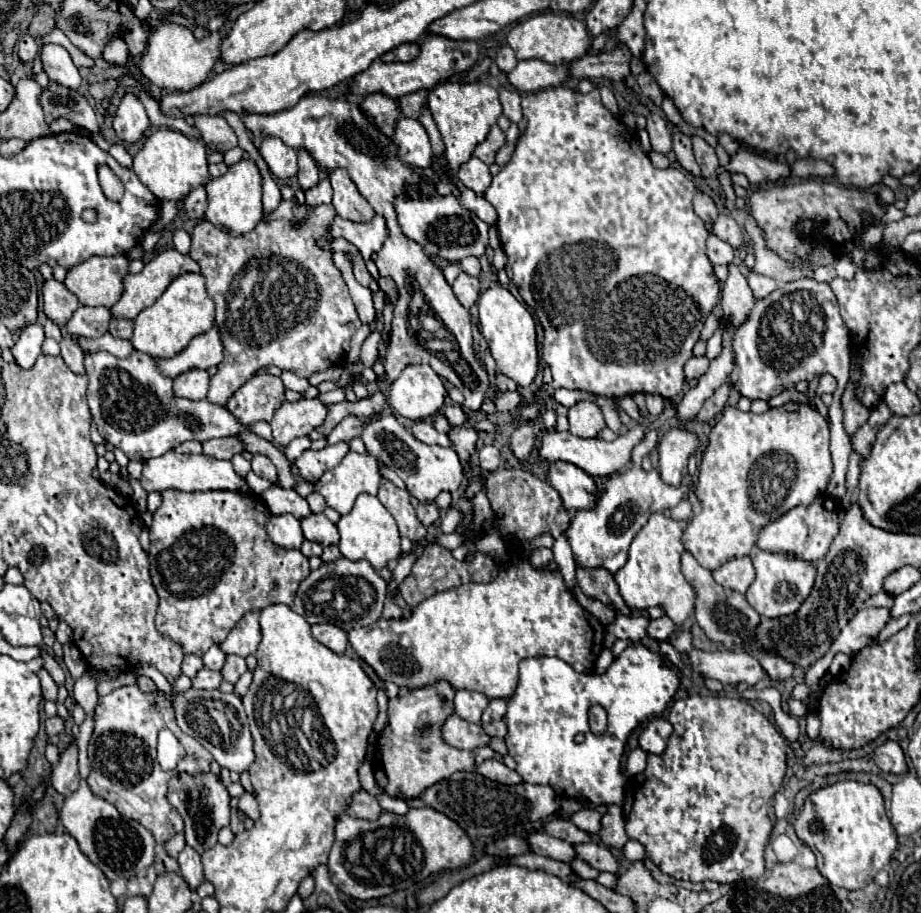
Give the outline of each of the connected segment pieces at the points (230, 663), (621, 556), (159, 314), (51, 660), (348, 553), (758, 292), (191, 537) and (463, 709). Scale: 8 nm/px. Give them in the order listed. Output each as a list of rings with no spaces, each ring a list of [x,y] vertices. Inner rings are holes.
[[[229,655],[225,659],[225,665],[221,669],[221,675],[223,675],[223,681],[227,683],[237,683],[237,679],[247,671],[247,665],[245,665],[245,659],[243,657],[237,657],[237,655]]]
[[[648,429],[645,432],[645,443],[641,443],[641,448],[634,448],[632,452],[633,469],[623,475],[615,473],[605,481],[605,489],[601,491],[599,503],[595,509],[575,511],[565,531],[565,537],[573,549],[577,567],[589,567],[589,569],[603,567],[609,573],[619,571],[627,563],[627,551],[629,551],[633,537],[647,523],[649,515],[653,511],[665,511],[667,507],[675,507],[687,493],[691,485],[689,475],[685,477],[683,485],[671,487],[661,481],[657,469],[651,469],[651,471],[641,469],[642,458],[657,446],[658,440],[657,431]]]
[[[185,273],[171,281],[165,293],[147,309],[143,309],[135,317],[135,333],[131,343],[137,351],[147,353],[157,359],[175,357],[179,351],[187,347],[187,343],[205,331],[209,331],[215,323],[215,303],[205,291],[205,279],[201,273]]]
[[[41,651],[41,657],[45,659],[45,669],[47,669],[47,673],[51,675],[51,679],[53,679],[59,687],[63,687],[63,685],[65,685],[65,673],[63,673],[63,669],[59,667],[59,663],[55,661],[55,657],[49,655],[47,651]]]
[[[361,493],[351,509],[351,513],[341,515],[339,523],[339,551],[343,557],[351,559],[351,561],[359,561],[359,559],[367,559],[373,569],[383,569],[387,567],[389,561],[395,561],[399,557],[399,531],[397,531],[397,523],[393,519],[393,515],[381,505],[381,501],[369,493]]]
[[[749,273],[747,281],[749,281],[749,287],[757,299],[765,299],[769,293],[773,293],[777,289],[777,283],[773,279],[759,275],[759,273]]]
[[[167,489],[167,491],[161,493],[161,497],[163,497],[161,507],[153,513],[153,523],[149,527],[149,533],[151,533],[149,565],[151,565],[151,579],[153,579],[153,585],[155,585],[157,595],[159,595],[159,609],[157,609],[155,623],[157,623],[157,629],[167,639],[181,643],[185,653],[203,655],[211,645],[219,645],[245,613],[259,611],[259,609],[263,609],[267,605],[273,605],[273,603],[283,603],[283,605],[291,607],[299,583],[311,571],[309,569],[309,561],[307,561],[307,557],[299,549],[283,549],[283,547],[275,547],[275,543],[271,543],[271,539],[267,537],[267,531],[265,531],[267,505],[257,495],[253,495],[253,493],[241,493],[241,491],[205,491],[205,493],[203,491],[193,491],[193,493],[183,493],[183,491]]]
[[[455,691],[455,699],[453,699],[455,715],[459,715],[469,723],[481,721],[481,713],[485,711],[487,703],[489,699],[477,691]]]

